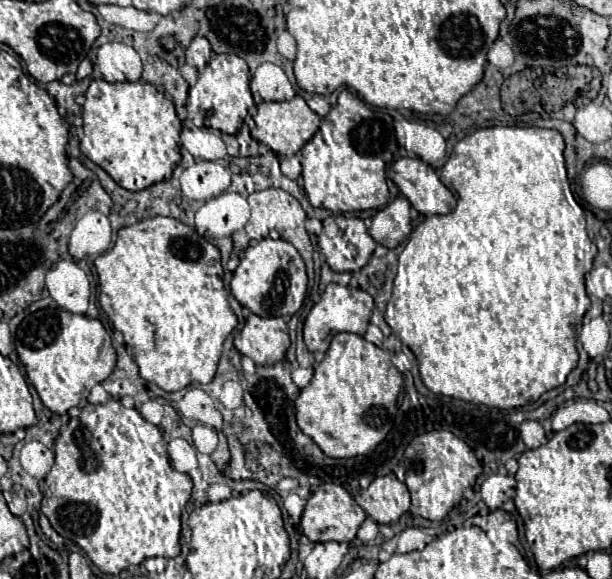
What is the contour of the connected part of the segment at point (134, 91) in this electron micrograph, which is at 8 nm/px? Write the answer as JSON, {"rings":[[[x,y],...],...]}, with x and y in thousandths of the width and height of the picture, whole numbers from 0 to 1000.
{"rings":[[[154,138],[137,162],[141,176],[134,183],[134,207],[137,207],[137,238],[131,242],[131,263],[144,269],[154,283],[170,290],[183,311],[190,311],[199,325],[209,325],[212,332],[235,328],[255,314],[275,311],[281,304],[281,290],[294,280],[294,259],[291,259],[291,235],[294,235],[294,207],[288,200],[284,180],[261,162],[248,145],[242,142],[173,142],[173,138]]]}

